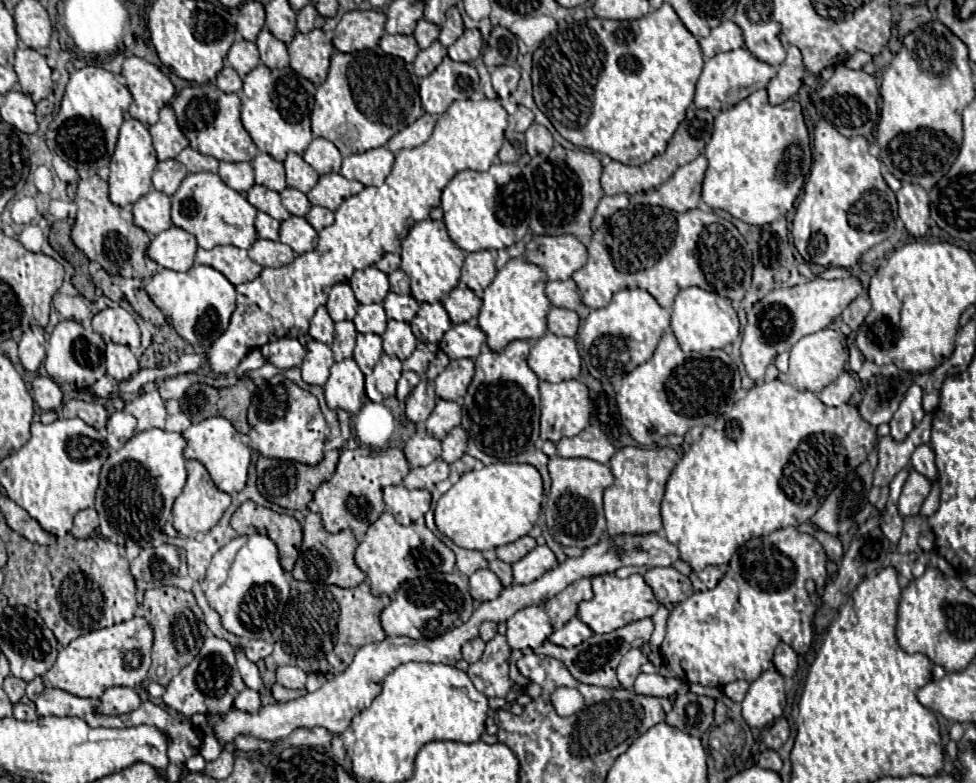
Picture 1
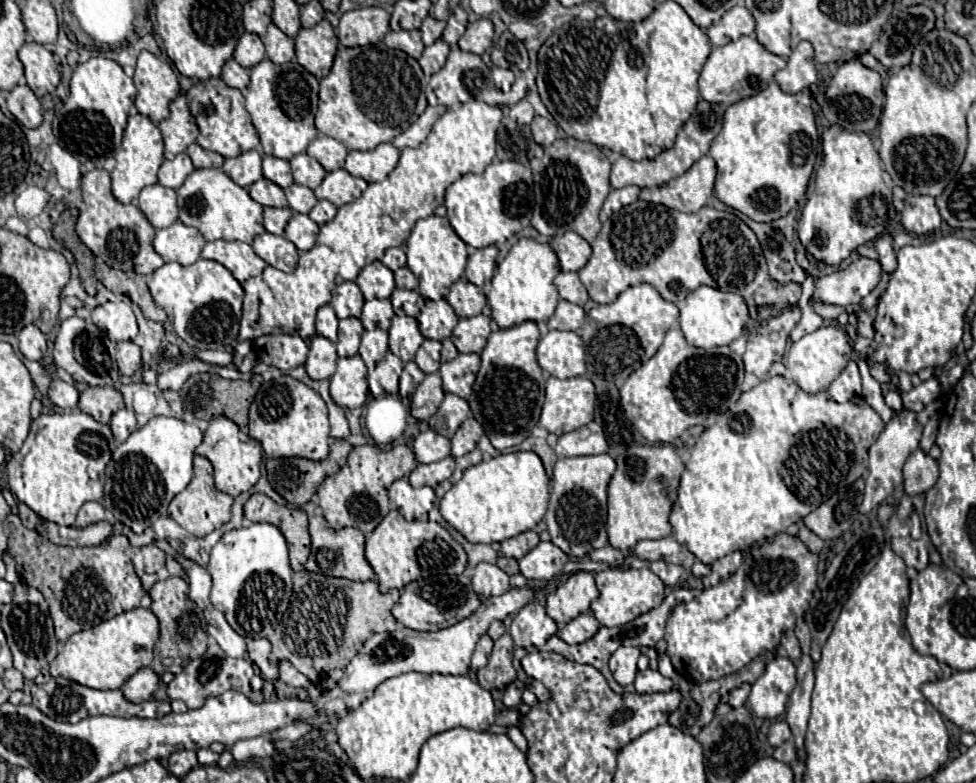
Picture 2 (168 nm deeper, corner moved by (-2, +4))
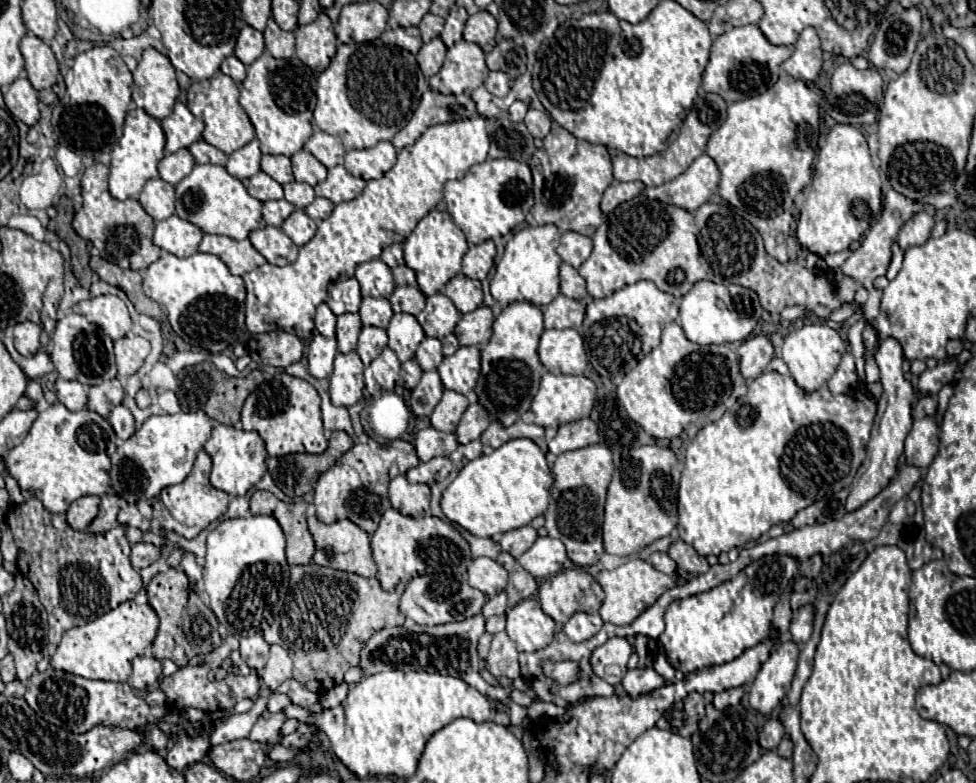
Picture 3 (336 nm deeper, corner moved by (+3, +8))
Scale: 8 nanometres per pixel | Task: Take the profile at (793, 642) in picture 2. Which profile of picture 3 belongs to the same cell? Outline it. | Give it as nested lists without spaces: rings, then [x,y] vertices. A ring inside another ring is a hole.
[[[805,604],[797,610],[791,622],[791,636],[797,644],[805,644],[813,634],[813,604]]]

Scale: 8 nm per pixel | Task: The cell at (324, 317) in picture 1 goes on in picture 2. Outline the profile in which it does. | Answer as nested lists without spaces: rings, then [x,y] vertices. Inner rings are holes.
[[[324,304],[318,314],[316,314],[316,332],[322,334],[324,338],[330,338],[330,342],[336,342],[336,332],[338,332],[338,318],[334,310]]]

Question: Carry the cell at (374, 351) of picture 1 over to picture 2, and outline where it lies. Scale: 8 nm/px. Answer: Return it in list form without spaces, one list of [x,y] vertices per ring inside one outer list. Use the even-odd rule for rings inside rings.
[[[380,328],[372,332],[362,334],[362,344],[360,344],[360,358],[364,360],[368,370],[374,370],[374,366],[384,358],[388,352],[388,332]]]

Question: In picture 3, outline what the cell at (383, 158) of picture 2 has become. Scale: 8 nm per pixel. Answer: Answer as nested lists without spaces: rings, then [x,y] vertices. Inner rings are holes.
[[[379,142],[367,150],[351,150],[345,154],[345,168],[349,174],[371,180],[381,178],[395,164],[397,150],[391,142]]]

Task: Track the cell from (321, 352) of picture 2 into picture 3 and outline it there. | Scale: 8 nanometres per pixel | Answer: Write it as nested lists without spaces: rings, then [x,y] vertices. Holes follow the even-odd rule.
[[[315,334],[309,344],[309,372],[315,378],[329,378],[333,372],[333,358],[337,354],[337,342],[321,334]]]

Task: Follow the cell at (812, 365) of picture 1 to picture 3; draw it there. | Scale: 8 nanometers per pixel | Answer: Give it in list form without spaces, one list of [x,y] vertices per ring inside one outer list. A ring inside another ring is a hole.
[[[805,324],[803,328],[793,330],[791,334],[785,336],[781,354],[783,354],[783,362],[789,366],[793,380],[805,392],[815,392],[823,384],[827,384],[827,380],[835,374],[835,370],[841,362],[841,356],[845,354],[845,344],[843,344],[841,336],[837,334],[837,330],[823,326],[823,324]]]

